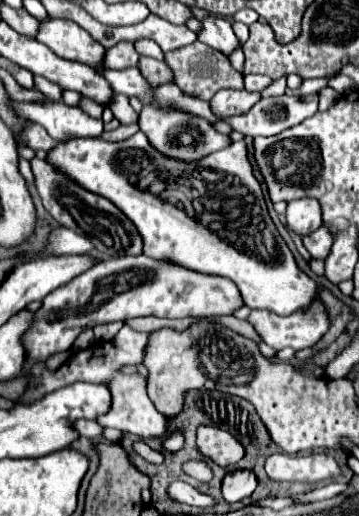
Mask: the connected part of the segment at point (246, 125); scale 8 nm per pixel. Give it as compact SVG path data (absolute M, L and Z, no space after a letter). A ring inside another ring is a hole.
M318 93L306 98L264 98L248 114L228 118L234 130L246 136L274 136L286 128L300 124L318 111Z

